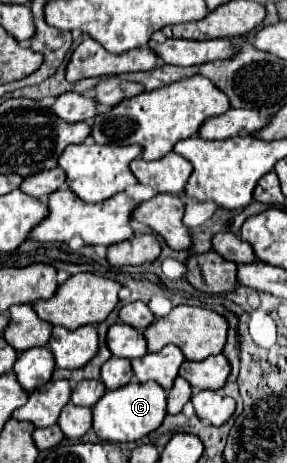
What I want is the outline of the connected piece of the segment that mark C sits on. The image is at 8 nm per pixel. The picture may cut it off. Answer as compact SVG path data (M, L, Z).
M136 383L106 391L104 397L92 409L92 429L102 441L124 443L124 441L140 441L148 433L156 431L166 417L166 391L158 383Z

